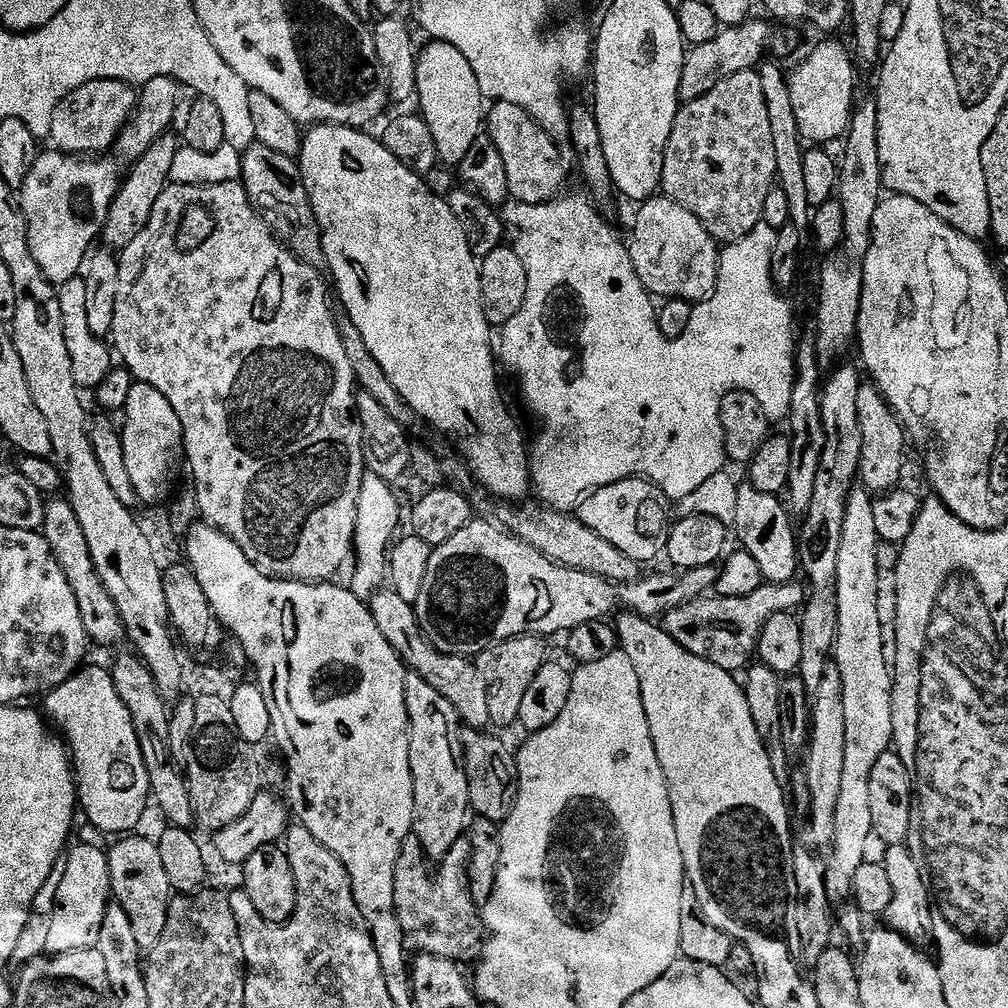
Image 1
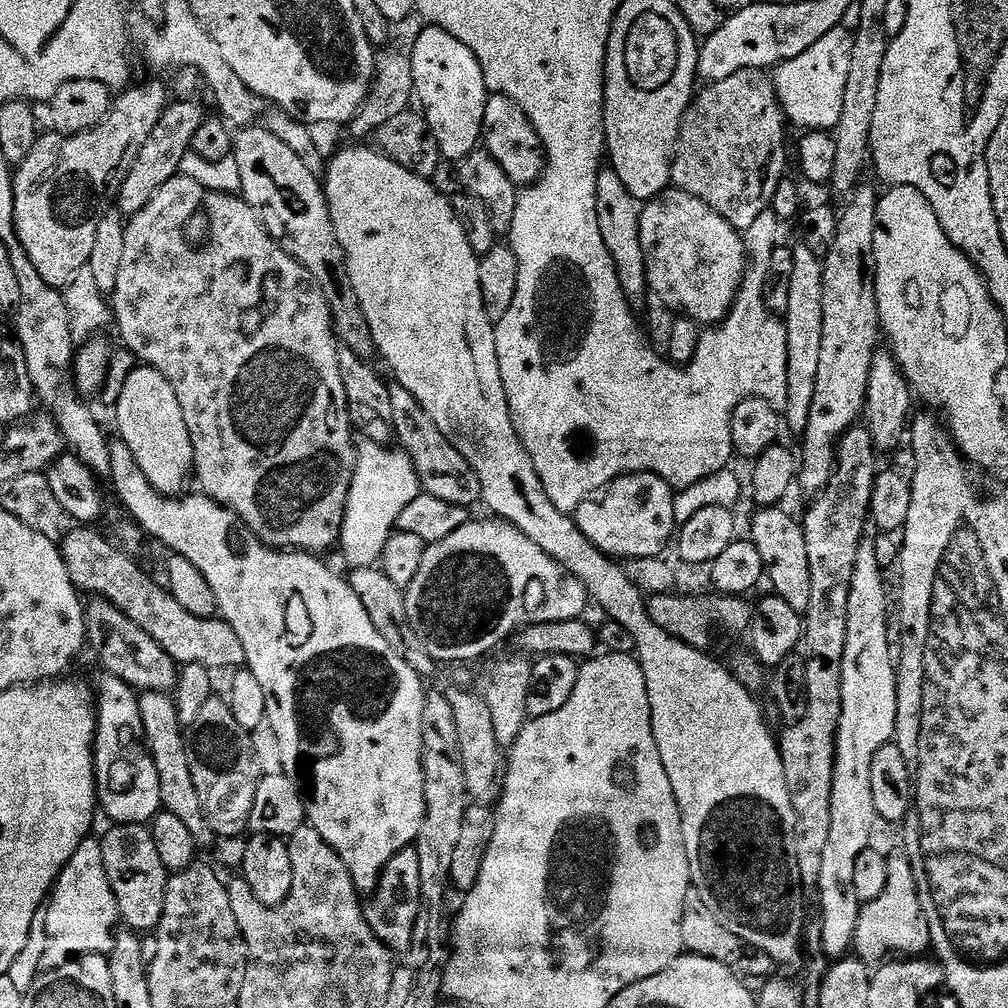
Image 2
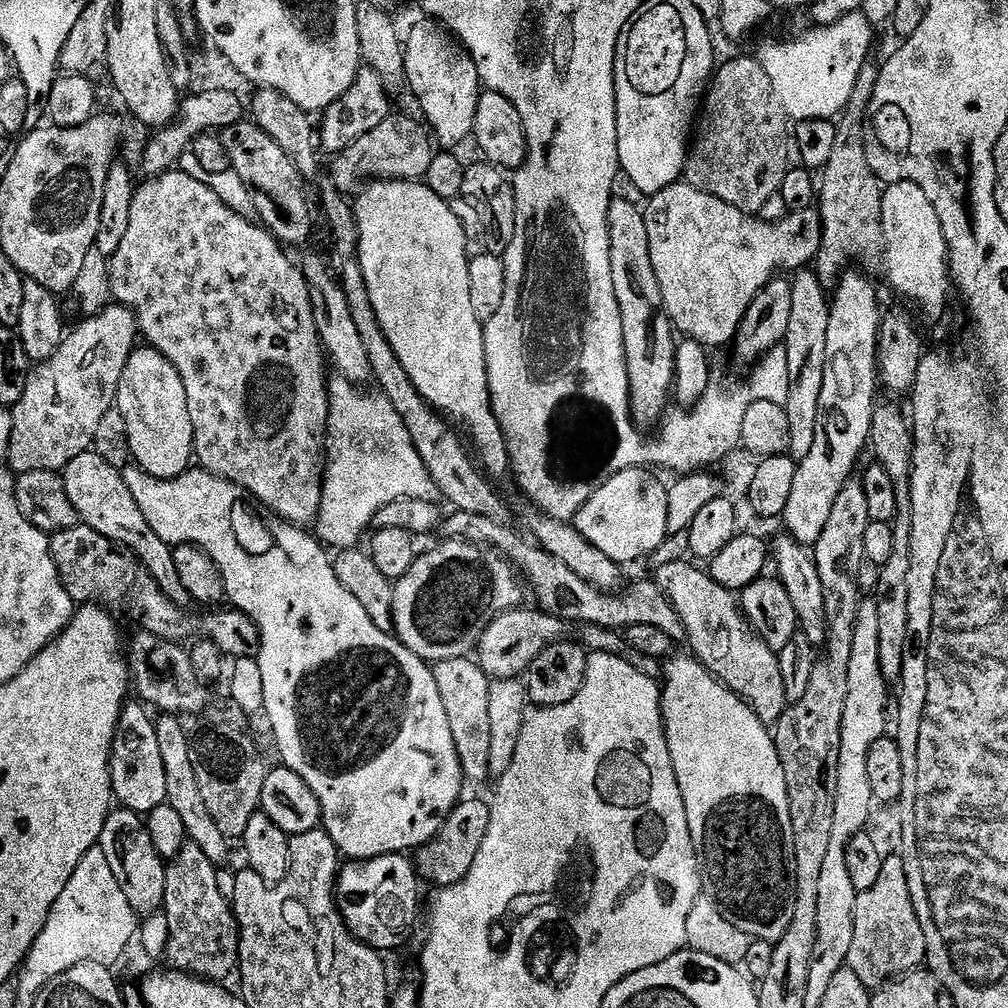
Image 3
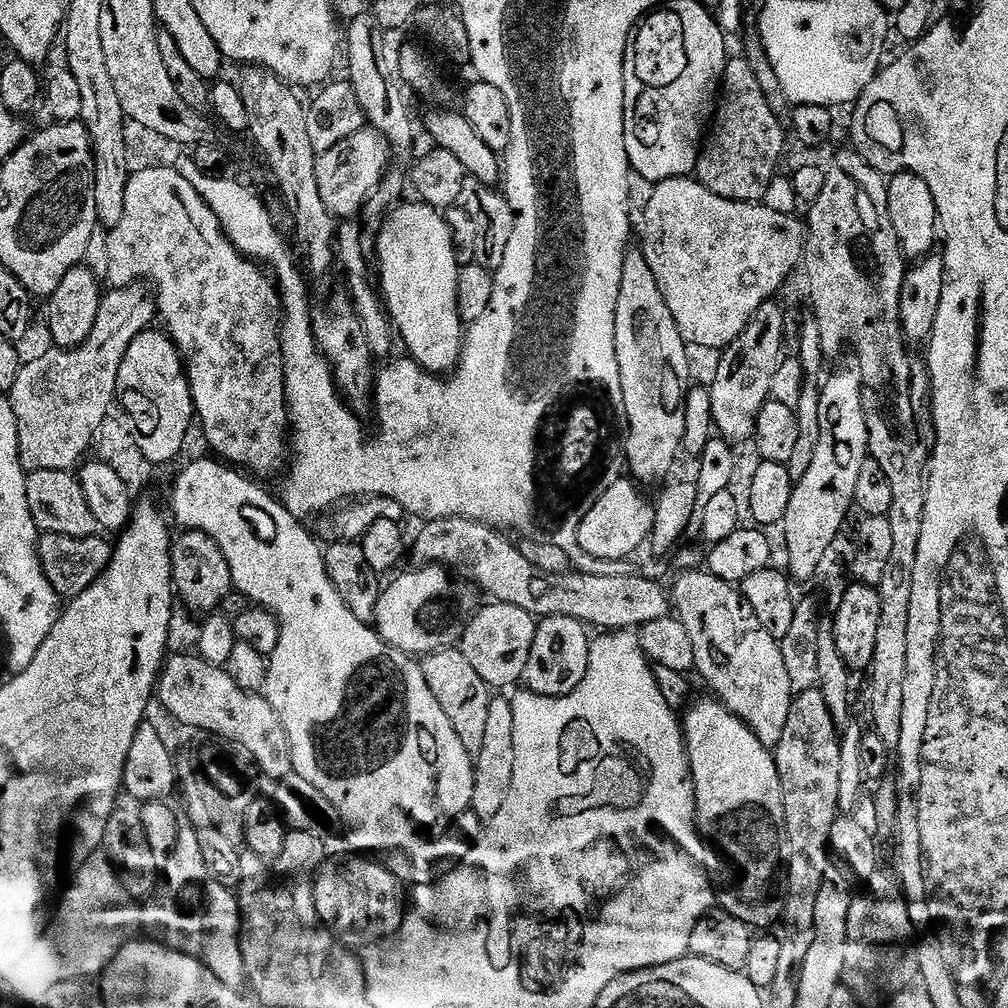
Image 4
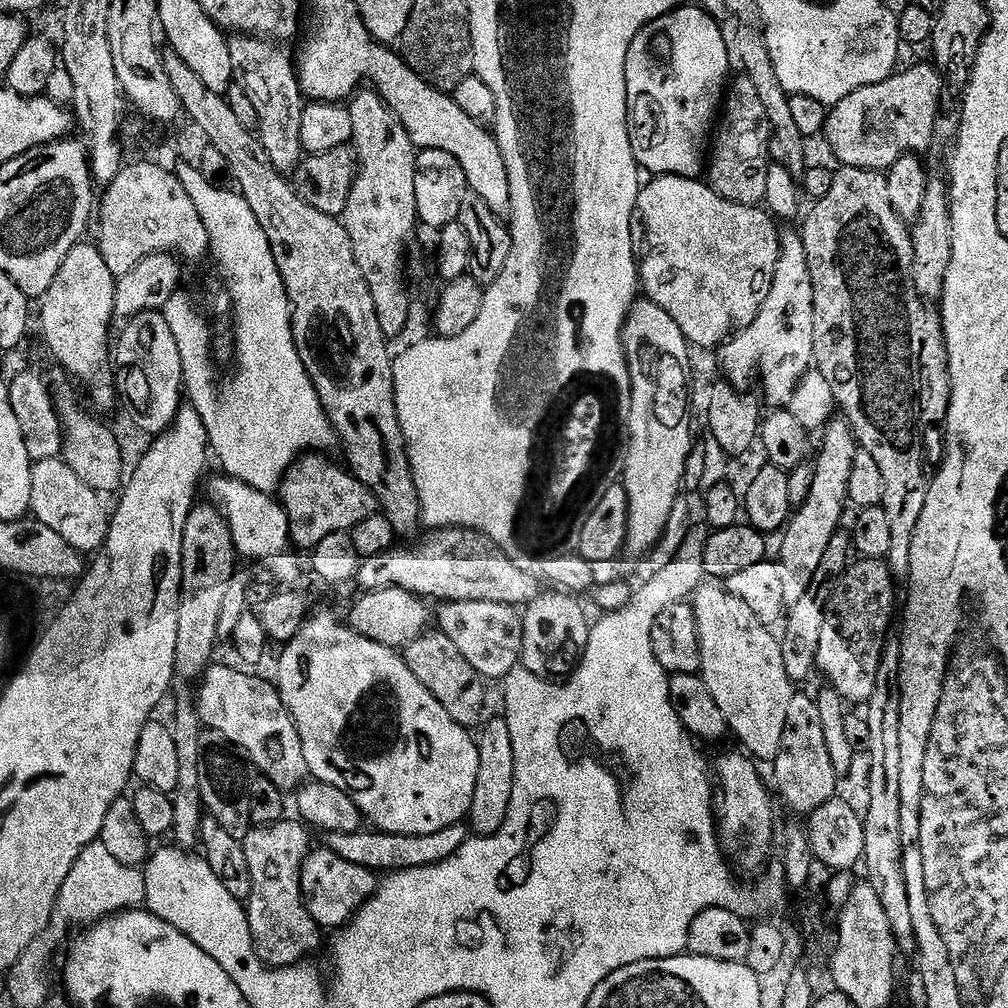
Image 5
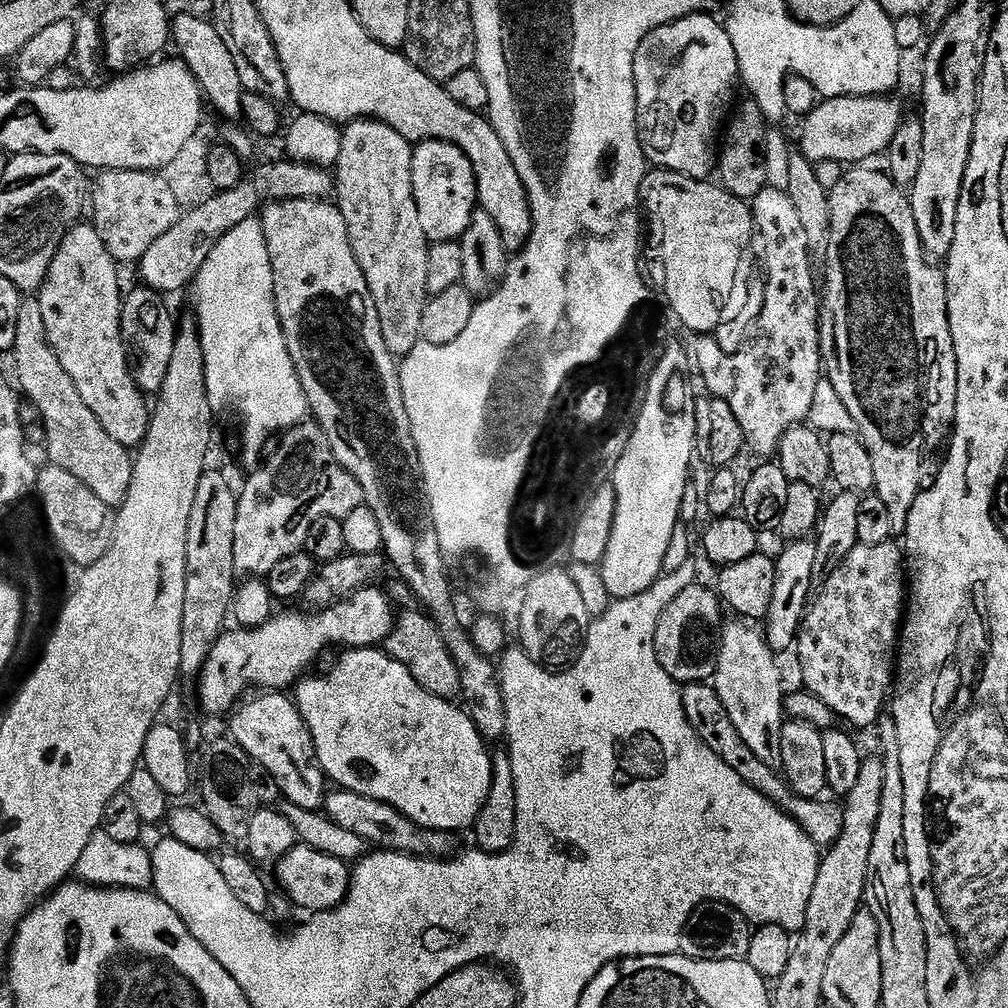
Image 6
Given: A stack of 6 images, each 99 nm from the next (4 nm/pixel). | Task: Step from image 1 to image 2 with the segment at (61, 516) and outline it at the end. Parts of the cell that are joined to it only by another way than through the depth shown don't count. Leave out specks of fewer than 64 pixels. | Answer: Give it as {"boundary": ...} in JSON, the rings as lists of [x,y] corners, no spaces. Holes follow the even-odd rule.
{"boundary":[[[92,598],[87,601],[84,610],[84,635],[89,649],[96,651],[100,659],[100,668],[105,672],[114,674],[114,678],[122,678],[137,693],[141,692],[167,692],[175,689],[178,679],[178,665],[175,660],[138,626],[138,622],[130,622],[118,606],[108,600]]]}

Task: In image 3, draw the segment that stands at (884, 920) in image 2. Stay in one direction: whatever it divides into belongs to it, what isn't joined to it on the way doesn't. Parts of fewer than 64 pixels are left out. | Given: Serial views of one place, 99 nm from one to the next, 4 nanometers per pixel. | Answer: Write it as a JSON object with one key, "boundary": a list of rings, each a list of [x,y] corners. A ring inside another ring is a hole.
{"boundary":[[[885,855],[882,870],[878,873],[878,882],[870,886],[870,890],[859,893],[854,906],[854,938],[850,942],[850,954],[847,967],[862,978],[862,982],[870,990],[875,990],[905,972],[917,971],[925,963],[926,934],[918,922],[918,914],[914,910],[914,902],[910,898],[910,886],[906,882],[906,866],[903,855]]]}

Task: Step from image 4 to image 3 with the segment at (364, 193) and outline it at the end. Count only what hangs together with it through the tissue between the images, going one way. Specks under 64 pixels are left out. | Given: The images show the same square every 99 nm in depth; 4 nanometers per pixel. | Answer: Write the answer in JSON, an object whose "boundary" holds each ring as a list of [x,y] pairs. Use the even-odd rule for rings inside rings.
{"boundary":[[[399,114],[388,116],[386,122],[374,126],[370,134],[362,134],[362,138],[346,146],[346,150],[335,153],[333,160],[336,161],[332,164],[330,175],[338,191],[348,194],[359,189],[365,182],[374,180],[423,181],[430,170],[434,140],[429,129],[417,120]]]}

